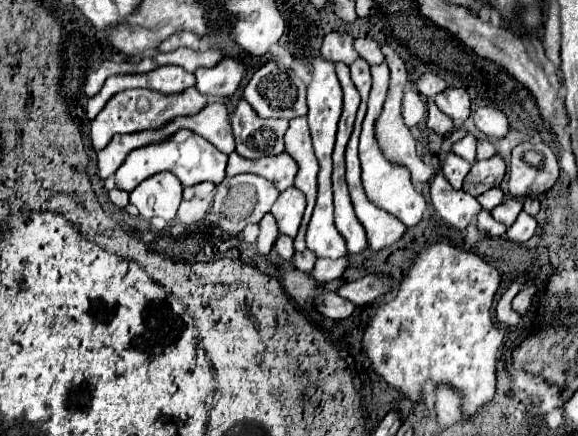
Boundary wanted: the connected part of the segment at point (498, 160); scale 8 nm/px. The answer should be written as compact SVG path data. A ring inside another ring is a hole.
M493 155L487 161L475 161L463 181L463 191L477 197L491 187L499 187L505 177L505 161L501 155ZM475 169L475 173L471 173Z

